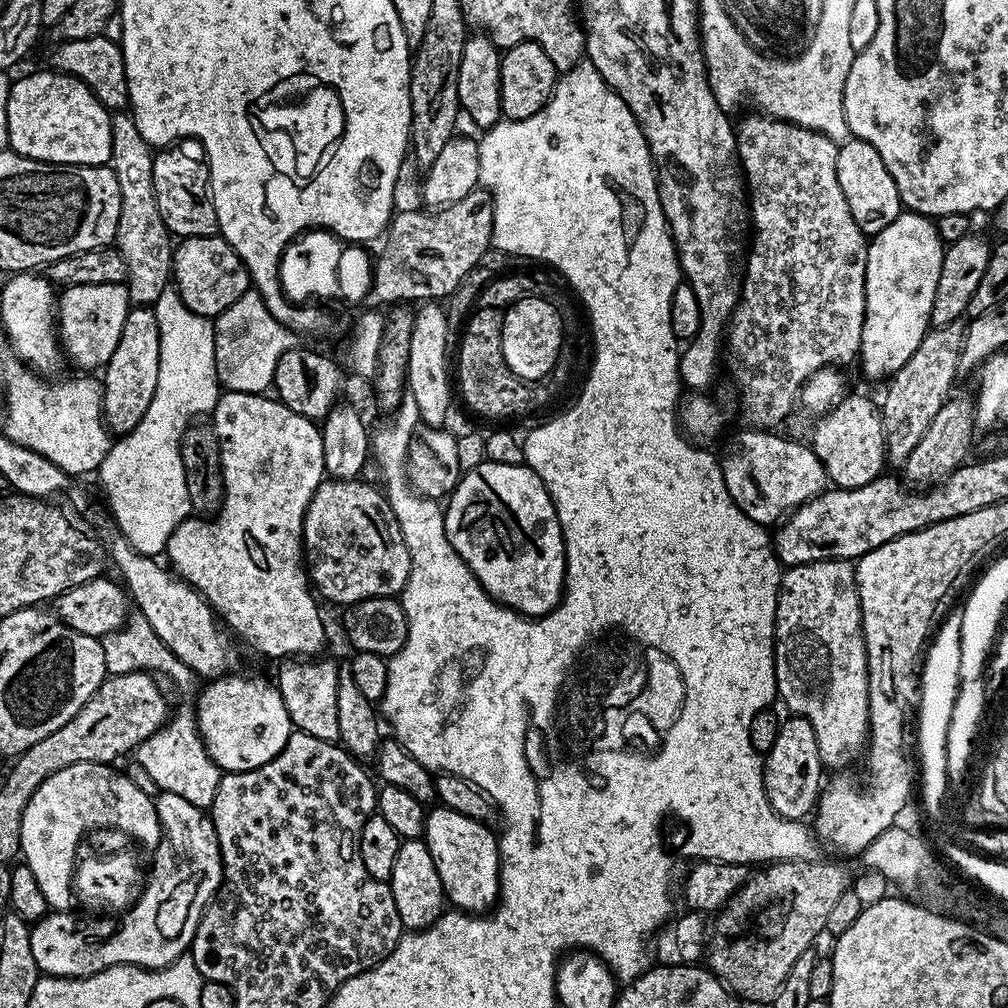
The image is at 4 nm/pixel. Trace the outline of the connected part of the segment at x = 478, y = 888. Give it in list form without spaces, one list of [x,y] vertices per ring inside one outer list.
[[[436,806],[427,813],[422,839],[428,845],[430,858],[434,858],[438,878],[442,878],[447,903],[459,911],[484,914],[497,903],[500,894],[500,846],[497,833],[492,831],[489,825],[466,818],[466,814],[458,814],[458,810]]]

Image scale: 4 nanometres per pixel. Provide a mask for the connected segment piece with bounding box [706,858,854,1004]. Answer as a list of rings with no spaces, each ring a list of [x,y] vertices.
[[[808,858],[778,860],[761,867],[764,868],[761,872],[753,871],[747,882],[715,913],[716,933],[713,936],[711,933],[706,948],[706,964],[731,990],[733,996],[741,1001],[753,1000],[760,1004],[763,1000],[764,1003],[771,1002],[776,997],[782,982],[786,982],[786,974],[790,974],[790,966],[794,966],[802,953],[809,951],[813,947],[812,943],[822,936],[830,909],[843,892],[849,891],[854,872],[846,865],[831,864],[828,860],[820,860],[817,864],[812,862]]]

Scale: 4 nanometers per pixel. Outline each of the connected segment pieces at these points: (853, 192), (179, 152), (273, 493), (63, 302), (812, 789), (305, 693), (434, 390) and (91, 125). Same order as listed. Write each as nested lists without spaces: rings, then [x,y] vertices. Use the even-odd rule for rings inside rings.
[[[849,138],[836,149],[836,169],[838,170],[838,186],[842,186],[842,194],[846,194],[846,206],[850,206],[850,214],[854,214],[854,222],[858,222],[858,230],[862,230],[865,237],[877,236],[894,218],[898,218],[902,211],[898,186],[894,186],[894,178],[890,178],[890,170],[886,170],[886,162],[878,158],[878,150],[870,146],[870,142]]]
[[[177,140],[153,155],[154,198],[173,237],[217,235],[216,211],[212,201],[212,186],[208,182],[208,162],[204,145],[199,140]]]
[[[225,391],[218,403],[216,403],[216,411],[211,413],[210,420],[218,434],[220,453],[222,454],[224,501],[220,511],[215,516],[211,518],[189,518],[183,520],[177,526],[174,534],[170,534],[168,539],[166,557],[168,556],[169,561],[167,560],[167,563],[175,575],[182,580],[187,580],[189,586],[195,588],[207,600],[212,611],[241,641],[244,639],[250,647],[257,648],[264,656],[291,657],[293,654],[299,653],[296,651],[299,650],[300,644],[320,644],[324,640],[324,620],[320,617],[320,608],[316,605],[317,597],[310,587],[310,577],[306,571],[306,560],[302,555],[304,515],[310,506],[310,498],[314,498],[321,480],[325,479],[326,476],[324,471],[324,438],[321,429],[313,421],[307,420],[302,414],[294,414],[294,410],[290,410],[271,395],[257,394],[255,392]]]
[[[124,284],[67,285],[59,293],[55,315],[58,321],[58,340],[67,359],[69,356],[80,370],[103,369],[110,354],[114,354],[114,346],[118,346],[118,338],[122,338],[122,326],[126,322],[129,307],[128,290]]]
[[[789,715],[781,719],[778,738],[774,746],[762,760],[764,766],[764,793],[770,806],[777,814],[787,820],[803,821],[804,815],[811,813],[820,799],[822,780],[820,775],[826,772],[818,754],[818,738],[814,738],[814,726],[806,718]]]
[[[292,658],[280,668],[278,687],[286,702],[286,710],[292,719],[293,729],[305,732],[314,738],[339,741],[338,730],[338,664],[332,660],[320,660],[317,664],[307,664],[304,660]]]
[[[424,302],[415,309],[412,317],[406,385],[410,398],[418,406],[421,421],[435,428],[445,423],[448,407],[452,404],[452,396],[454,400],[454,384],[450,379],[450,356],[448,360],[448,316],[444,313],[444,306],[440,302]]]
[[[32,72],[21,80],[13,79],[8,90],[8,148],[31,160],[47,164],[102,164],[111,161],[110,126],[112,117],[109,109],[98,102],[98,98],[78,78],[65,72]]]

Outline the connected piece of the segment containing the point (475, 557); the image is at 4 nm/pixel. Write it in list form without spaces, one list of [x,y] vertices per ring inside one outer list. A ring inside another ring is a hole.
[[[490,459],[467,469],[456,489],[447,497],[444,508],[444,529],[450,546],[466,562],[489,596],[505,608],[512,608],[522,616],[538,617],[553,612],[564,594],[564,539],[554,502],[542,478],[527,464],[502,465]]]

